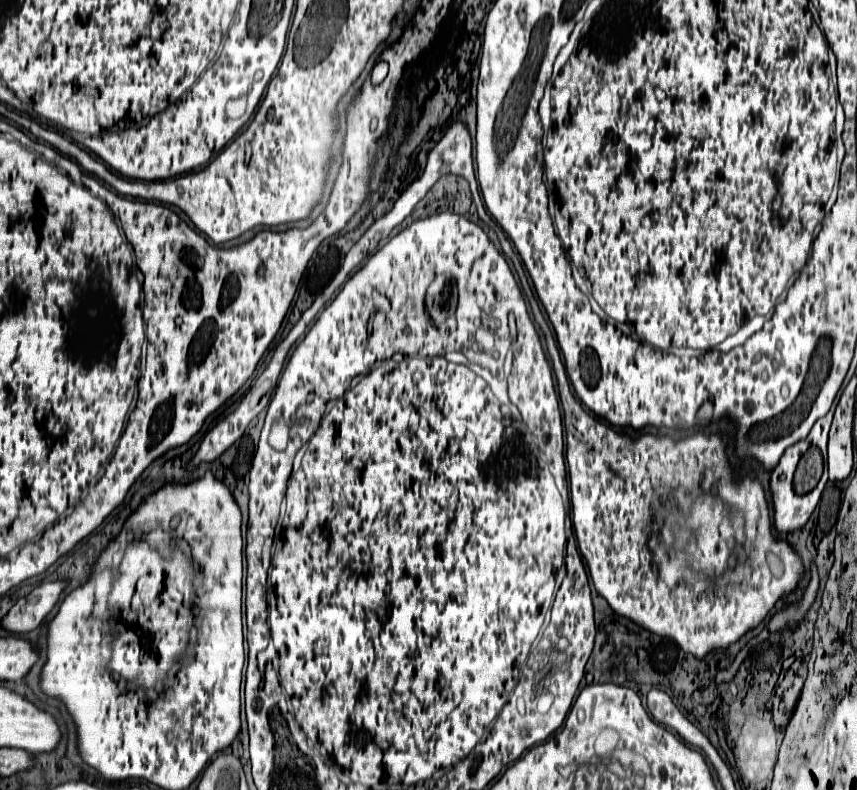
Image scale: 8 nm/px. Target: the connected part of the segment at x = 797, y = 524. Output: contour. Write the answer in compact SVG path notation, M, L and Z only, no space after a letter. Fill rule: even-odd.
M775 477L771 479L771 491L773 491L773 505L775 505L775 527L777 531L795 531L801 529L807 519L811 517L813 509L817 505L811 505L811 493L805 493L799 497L791 485L777 489Z

